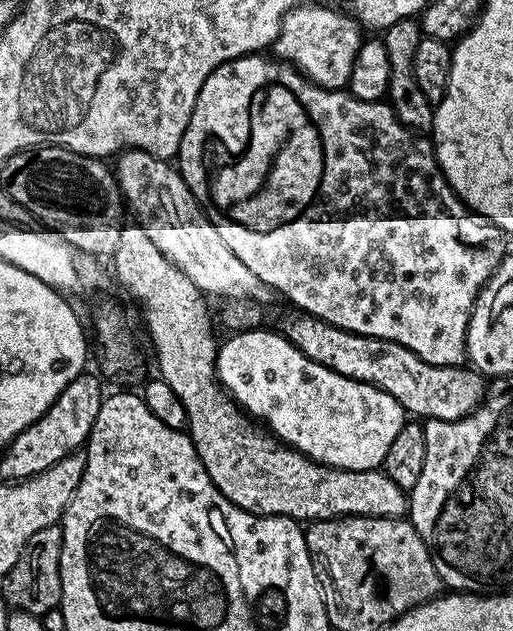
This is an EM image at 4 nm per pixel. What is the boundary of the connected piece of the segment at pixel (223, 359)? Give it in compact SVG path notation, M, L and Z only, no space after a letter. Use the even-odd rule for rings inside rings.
M260 326L238 331L226 344L224 341L218 347L217 379L233 400L254 421L263 422L264 427L280 443L296 448L319 464L330 464L333 468L380 469L384 465L387 450L391 450L391 442L395 442L395 434L399 434L407 422L405 409L395 402L395 398L391 398L391 394L370 384L343 378L343 374L335 374L335 370L327 366L319 366L319 362L304 356L280 331L268 332Z

